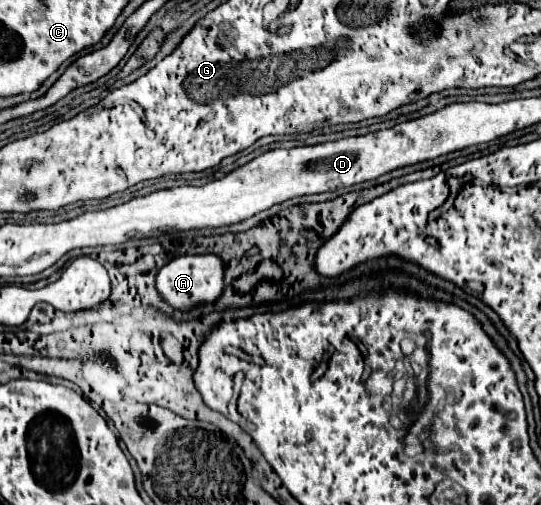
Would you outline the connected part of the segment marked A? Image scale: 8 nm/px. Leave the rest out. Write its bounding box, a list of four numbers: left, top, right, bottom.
[156,255,224,311]

